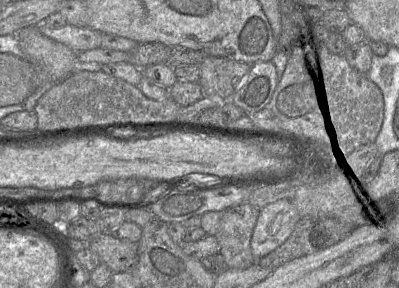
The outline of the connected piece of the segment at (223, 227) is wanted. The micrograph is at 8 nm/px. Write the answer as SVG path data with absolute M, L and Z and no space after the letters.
M248 203L230 207L221 212L215 234L219 251L227 268L245 269L255 264L251 238L259 215L259 208Z

